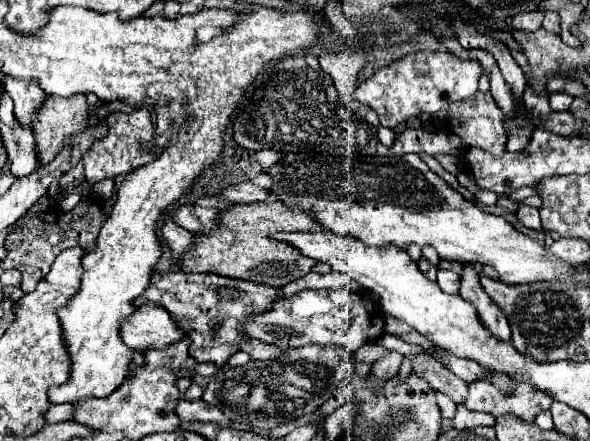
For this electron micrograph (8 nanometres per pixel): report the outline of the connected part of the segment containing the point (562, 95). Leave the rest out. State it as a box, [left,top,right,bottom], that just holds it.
[549,92,572,111]

